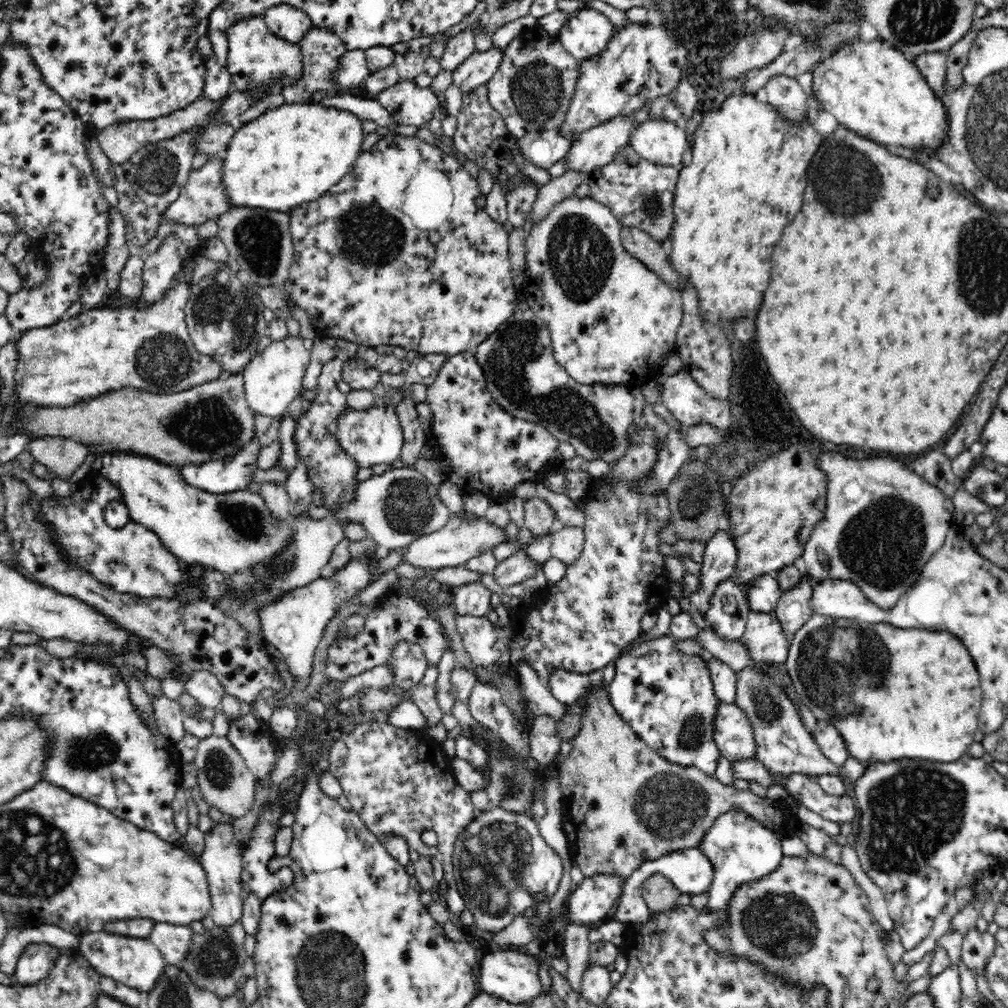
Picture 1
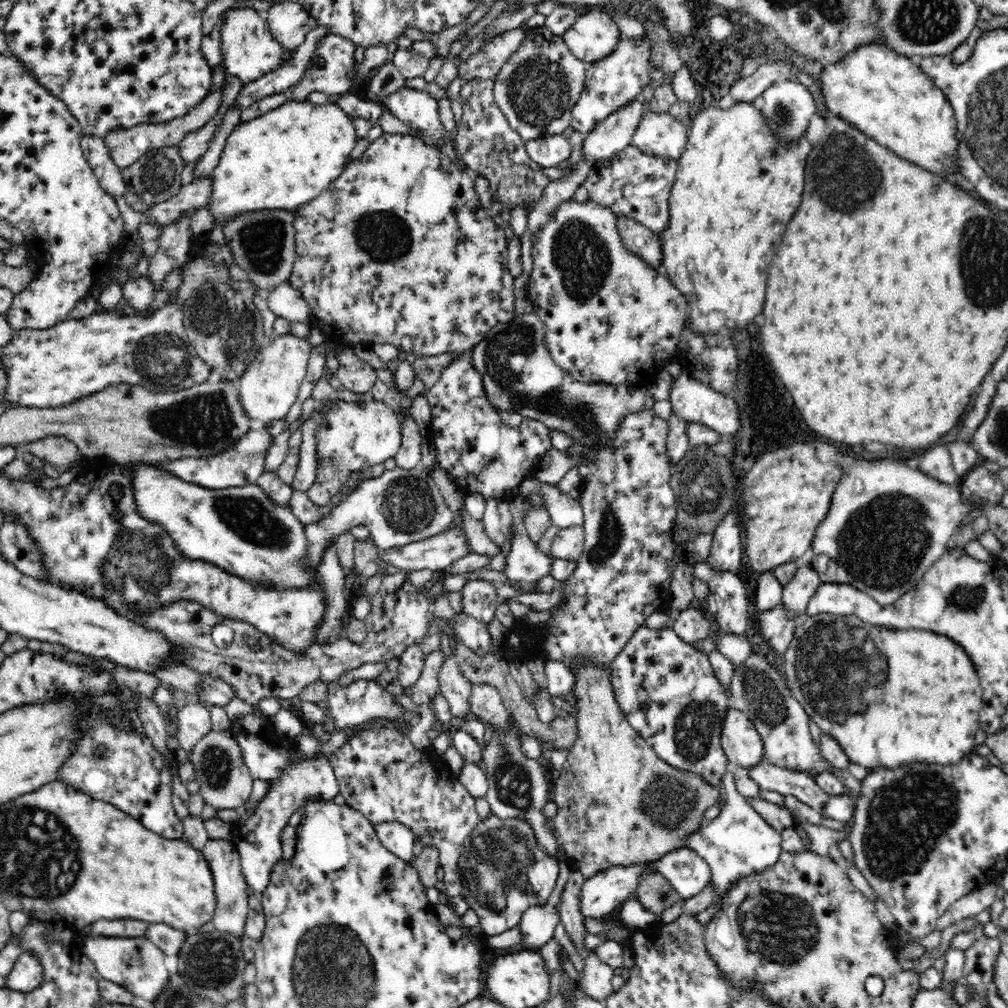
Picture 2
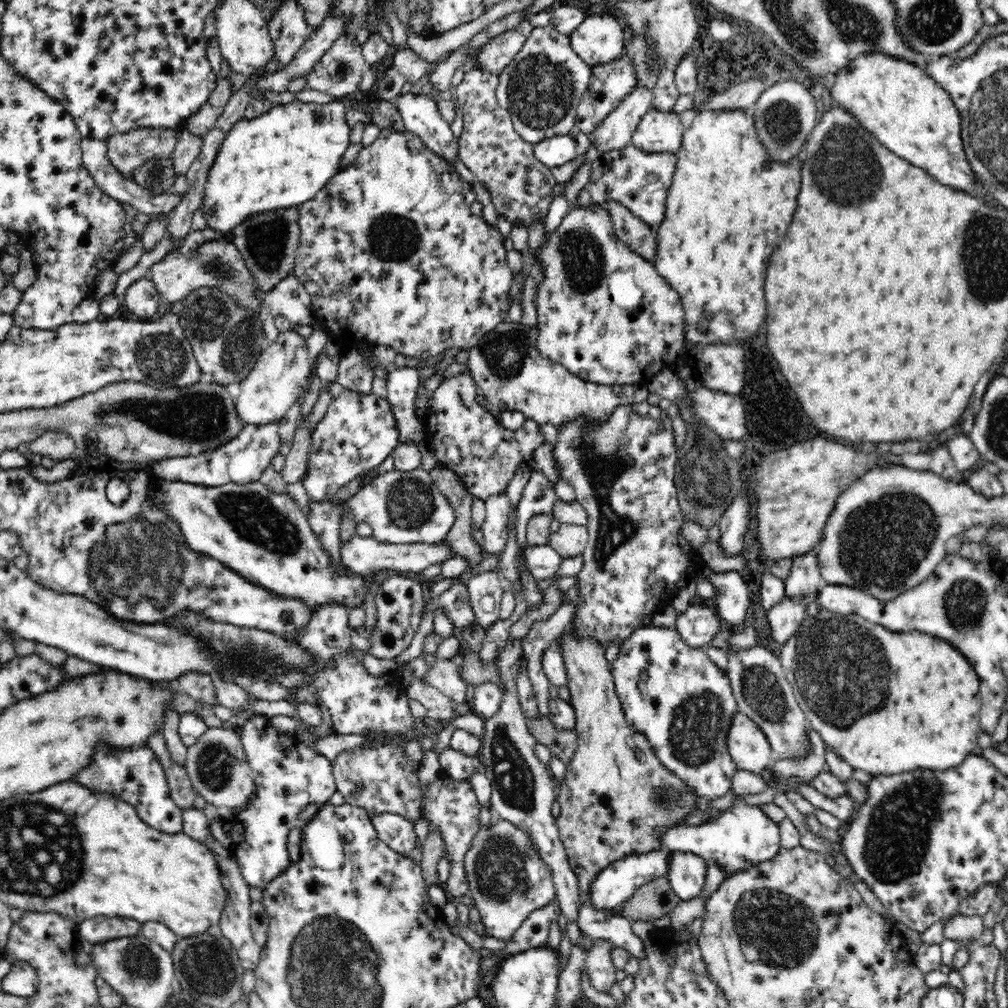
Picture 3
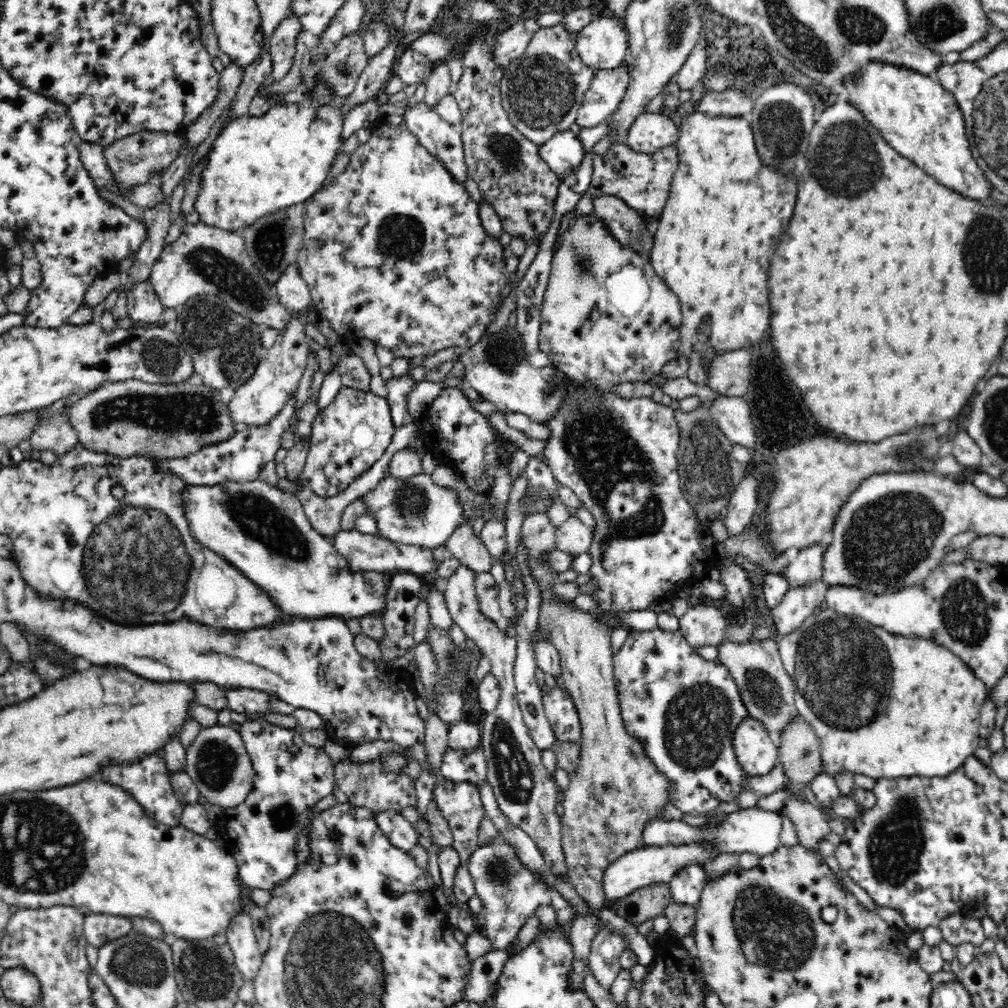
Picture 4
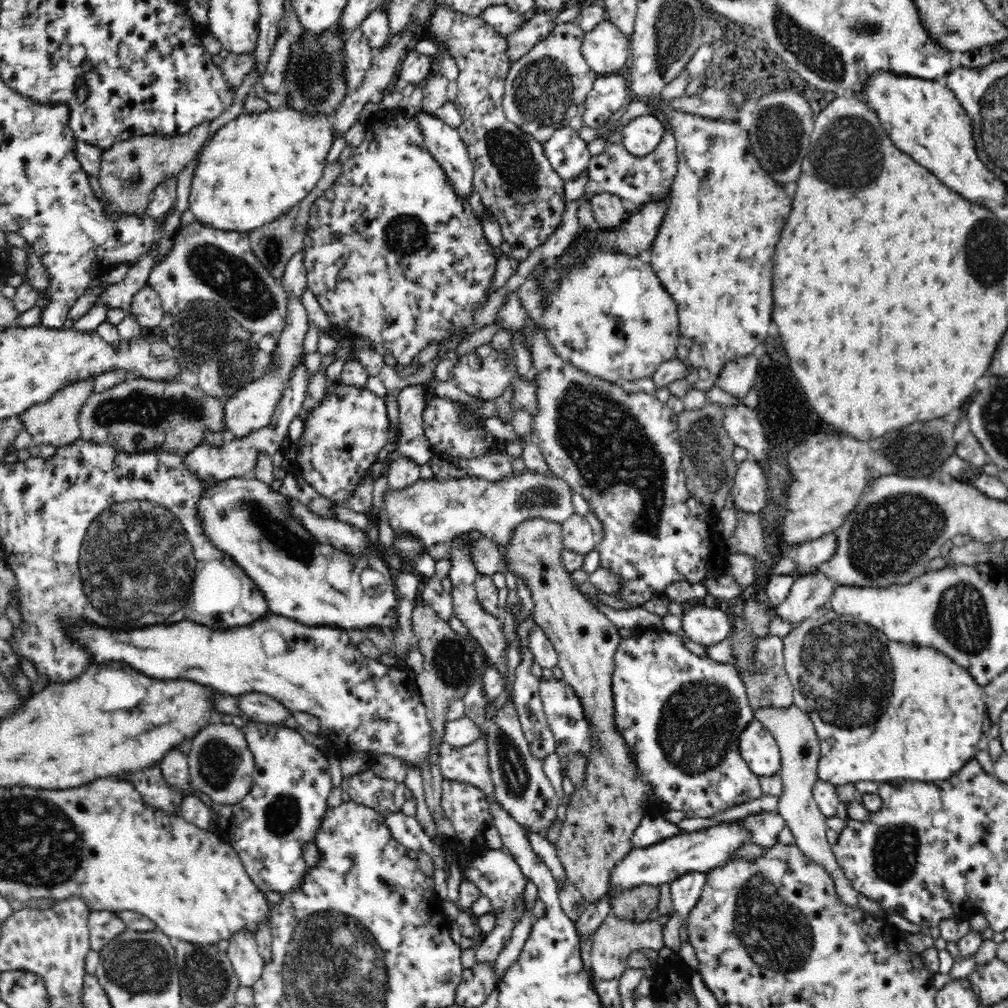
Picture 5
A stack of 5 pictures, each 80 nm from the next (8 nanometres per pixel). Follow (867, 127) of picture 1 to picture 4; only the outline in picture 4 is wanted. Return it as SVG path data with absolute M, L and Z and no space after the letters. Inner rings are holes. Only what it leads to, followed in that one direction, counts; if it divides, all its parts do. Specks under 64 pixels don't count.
M868 64L858 77L847 81L844 88L850 95L848 100L870 119L886 140L890 140L894 150L902 152L902 156L914 160L940 184L966 198L978 201L992 198L994 184L972 156L964 114L936 75L918 75L907 68L889 64Z

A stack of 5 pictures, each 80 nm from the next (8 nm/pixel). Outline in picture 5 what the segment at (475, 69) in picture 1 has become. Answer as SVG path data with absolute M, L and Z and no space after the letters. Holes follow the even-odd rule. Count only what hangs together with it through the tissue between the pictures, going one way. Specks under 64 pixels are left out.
M537 11L529 15L526 24L508 35L510 59L513 61L526 56L532 48L536 47L546 36L554 32L558 22L554 22L552 14L549 12Z

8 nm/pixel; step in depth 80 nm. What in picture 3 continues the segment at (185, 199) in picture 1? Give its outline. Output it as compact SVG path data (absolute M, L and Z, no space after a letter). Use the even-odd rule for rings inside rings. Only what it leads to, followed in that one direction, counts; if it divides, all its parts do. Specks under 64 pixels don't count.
M83 139L81 141L82 150L82 162L88 169L90 176L94 179L96 186L103 190L110 198L119 200L121 203L127 202L130 206L134 206L139 213L144 213L147 216L152 214L167 214L175 209L175 206L179 203L182 195L177 193L154 193L150 191L148 186L140 185L140 183L124 179L121 174L111 165L107 156L107 145L104 141L98 141L95 139Z

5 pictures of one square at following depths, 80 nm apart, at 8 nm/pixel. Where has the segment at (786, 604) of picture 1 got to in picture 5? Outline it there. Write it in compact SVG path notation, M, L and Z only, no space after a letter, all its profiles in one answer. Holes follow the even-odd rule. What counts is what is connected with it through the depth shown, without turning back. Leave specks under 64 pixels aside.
M828 533L815 539L802 541L797 546L797 576L813 574L818 571L819 564L830 561L838 552L838 535Z

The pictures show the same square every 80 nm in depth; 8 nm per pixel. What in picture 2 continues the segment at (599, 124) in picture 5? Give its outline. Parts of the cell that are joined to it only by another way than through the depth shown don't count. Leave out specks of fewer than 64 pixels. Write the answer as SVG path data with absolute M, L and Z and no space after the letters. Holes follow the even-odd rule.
M645 35L639 41L622 37L612 54L602 60L590 63L587 66L585 90L579 102L573 108L573 122L571 126L576 132L589 133L601 120L606 119L612 112L620 110L630 99L650 85L658 88L662 81L673 84L673 76L667 74L667 68L654 68L647 61L649 57L649 37Z

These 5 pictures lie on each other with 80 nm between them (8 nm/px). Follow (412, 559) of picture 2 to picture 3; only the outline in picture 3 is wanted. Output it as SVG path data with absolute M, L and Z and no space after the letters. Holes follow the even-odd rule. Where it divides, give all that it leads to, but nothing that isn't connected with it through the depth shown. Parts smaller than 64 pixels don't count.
M353 534L348 540L343 540L339 546L341 562L351 571L370 578L373 574L383 570L393 570L402 574L419 575L429 566L442 564L450 557L454 557L453 550L446 542L440 544L386 544L382 543L373 536L358 536Z

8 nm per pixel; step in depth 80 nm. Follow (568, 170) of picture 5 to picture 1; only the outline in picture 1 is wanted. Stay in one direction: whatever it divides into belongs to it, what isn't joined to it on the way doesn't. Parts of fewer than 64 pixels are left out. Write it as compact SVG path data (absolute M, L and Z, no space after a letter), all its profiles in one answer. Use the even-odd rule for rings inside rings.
M556 130L530 132L519 140L524 158L546 170L552 168L556 162L566 159L572 144L573 141L567 140Z

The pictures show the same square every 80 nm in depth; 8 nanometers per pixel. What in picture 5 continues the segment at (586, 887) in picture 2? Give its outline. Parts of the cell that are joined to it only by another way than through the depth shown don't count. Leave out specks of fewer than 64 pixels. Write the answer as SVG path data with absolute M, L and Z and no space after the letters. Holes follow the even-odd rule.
M745 818L723 820L692 832L678 832L645 848L632 849L614 868L610 884L615 890L639 884L664 885L688 872L707 873L725 865L753 840L749 821Z

